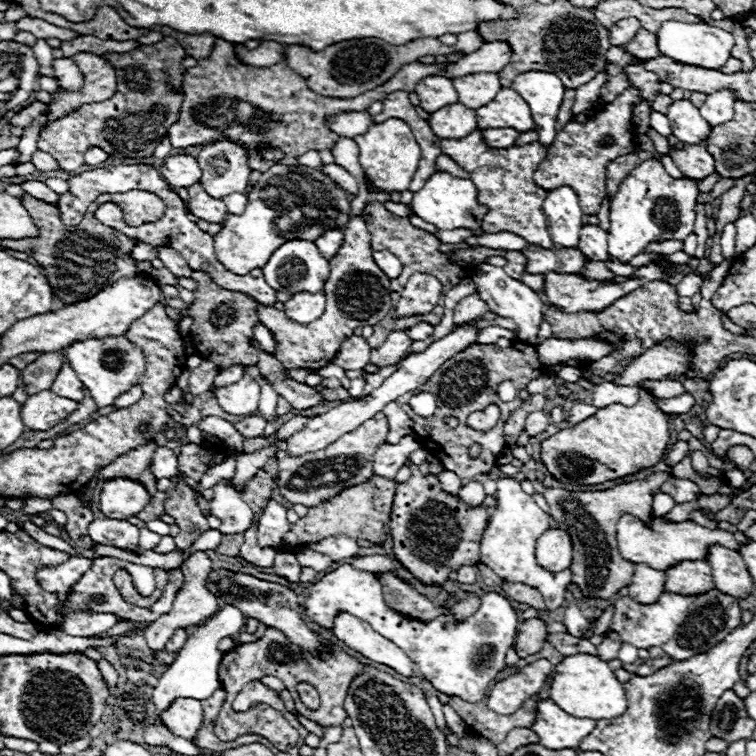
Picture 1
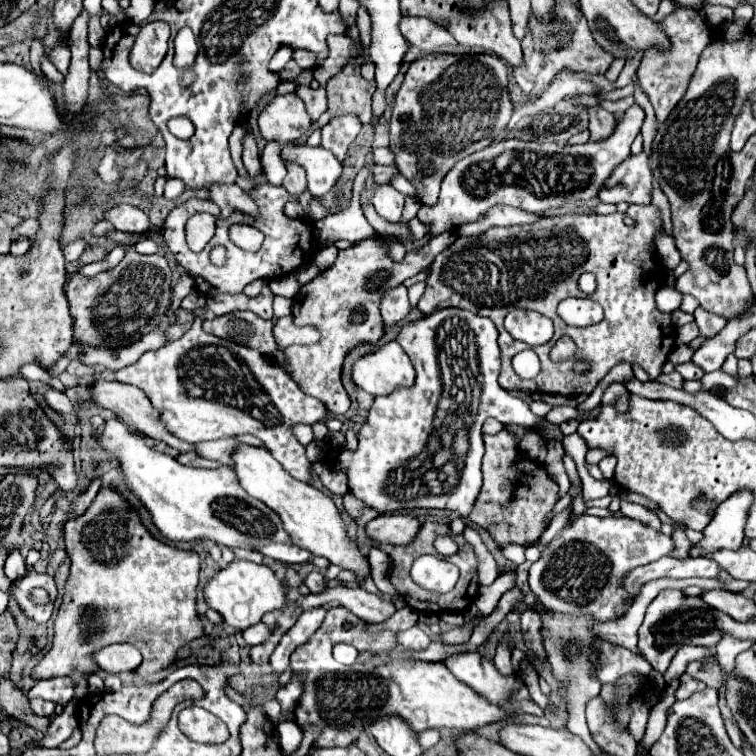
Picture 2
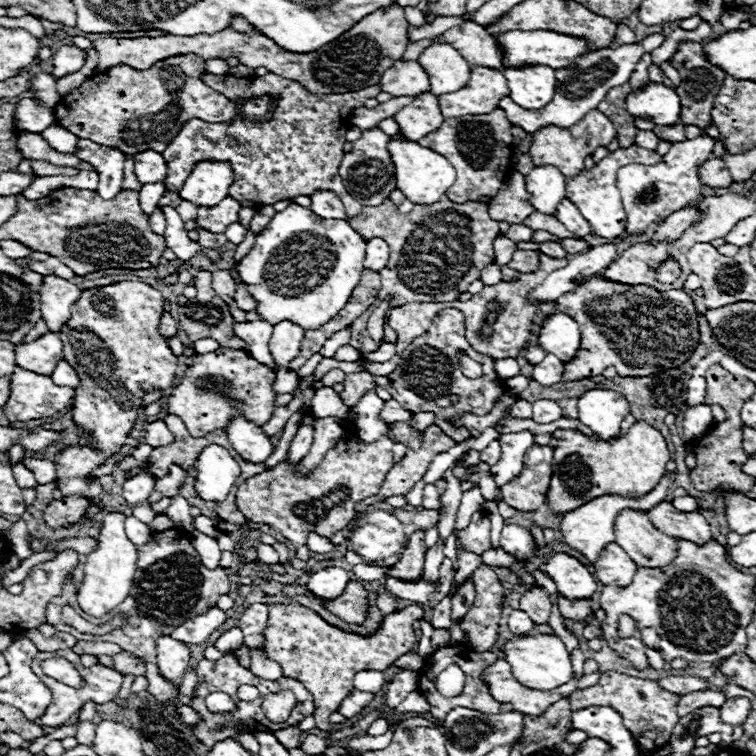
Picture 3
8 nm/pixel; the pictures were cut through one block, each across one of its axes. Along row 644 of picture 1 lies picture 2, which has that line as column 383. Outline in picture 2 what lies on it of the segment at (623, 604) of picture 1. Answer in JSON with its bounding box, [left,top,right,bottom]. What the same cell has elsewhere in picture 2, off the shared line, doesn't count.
[290,608,512,748]

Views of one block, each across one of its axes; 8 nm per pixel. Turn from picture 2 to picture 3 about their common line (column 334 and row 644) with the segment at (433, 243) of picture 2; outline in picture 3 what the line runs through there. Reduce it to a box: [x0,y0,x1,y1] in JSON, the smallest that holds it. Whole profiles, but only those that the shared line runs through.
[264,604,426,732]

